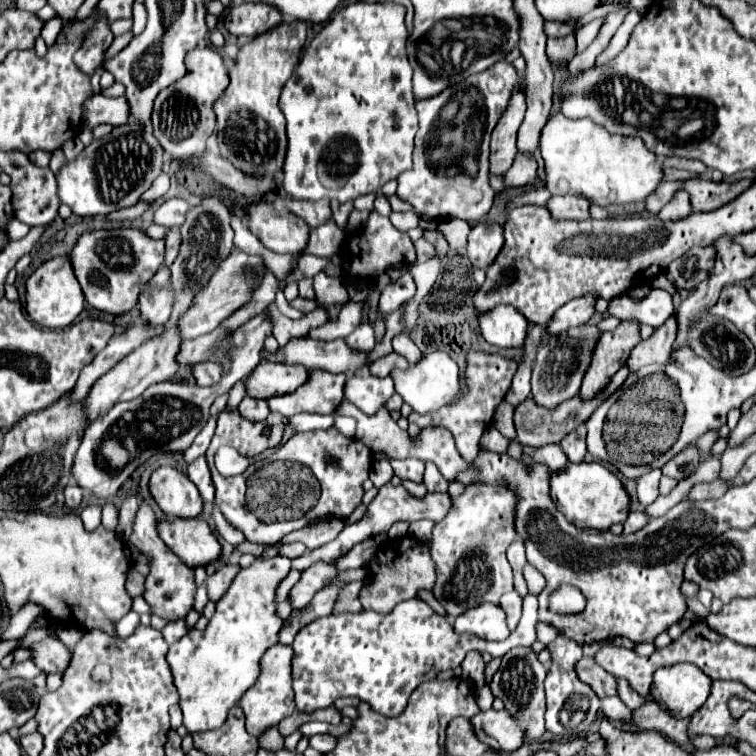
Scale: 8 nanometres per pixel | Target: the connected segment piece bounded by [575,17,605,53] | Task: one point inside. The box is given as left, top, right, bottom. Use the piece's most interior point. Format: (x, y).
(586, 34)

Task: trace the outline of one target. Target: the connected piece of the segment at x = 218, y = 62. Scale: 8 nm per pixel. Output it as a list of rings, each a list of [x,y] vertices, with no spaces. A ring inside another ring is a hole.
[[[193,49],[185,59],[187,75],[173,85],[165,87],[153,107],[153,131],[165,153],[177,159],[197,157],[205,151],[205,143],[215,129],[213,103],[223,95],[229,85],[229,75],[223,65],[223,59],[213,49]]]

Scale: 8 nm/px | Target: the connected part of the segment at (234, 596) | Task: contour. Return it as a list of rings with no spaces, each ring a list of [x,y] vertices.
[[[275,555],[273,559],[255,559],[249,567],[239,571],[229,589],[217,601],[217,611],[211,617],[207,629],[203,631],[193,629],[169,647],[167,661],[171,665],[175,687],[181,697],[179,705],[183,709],[183,725],[189,733],[219,729],[227,721],[229,711],[239,703],[243,693],[257,681],[261,671],[259,661],[263,653],[277,643],[279,629],[283,625],[283,621],[275,615],[275,589],[287,577],[289,569],[291,569],[291,559],[283,555]]]

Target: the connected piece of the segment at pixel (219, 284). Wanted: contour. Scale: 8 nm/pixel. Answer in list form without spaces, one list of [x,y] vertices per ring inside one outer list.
[[[233,251],[225,261],[221,261],[217,271],[209,279],[209,283],[195,295],[193,305],[179,317],[177,325],[179,325],[181,339],[195,339],[199,335],[211,333],[213,329],[217,329],[221,325],[223,319],[227,319],[233,311],[237,311],[241,305],[245,305],[253,293],[247,293],[247,285],[243,285],[243,281],[235,281],[235,273],[239,273],[239,269],[243,269],[243,265],[257,265],[257,263],[263,265],[263,259],[257,255],[247,255],[243,251]]]

